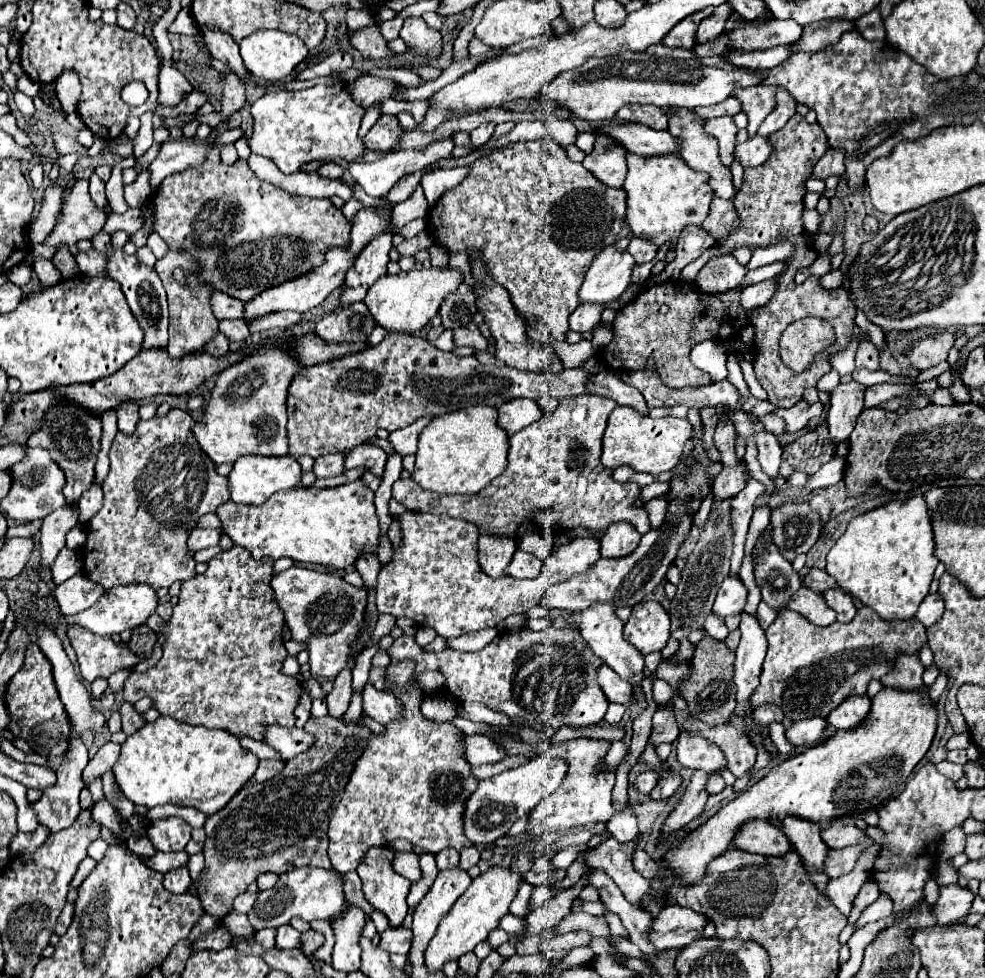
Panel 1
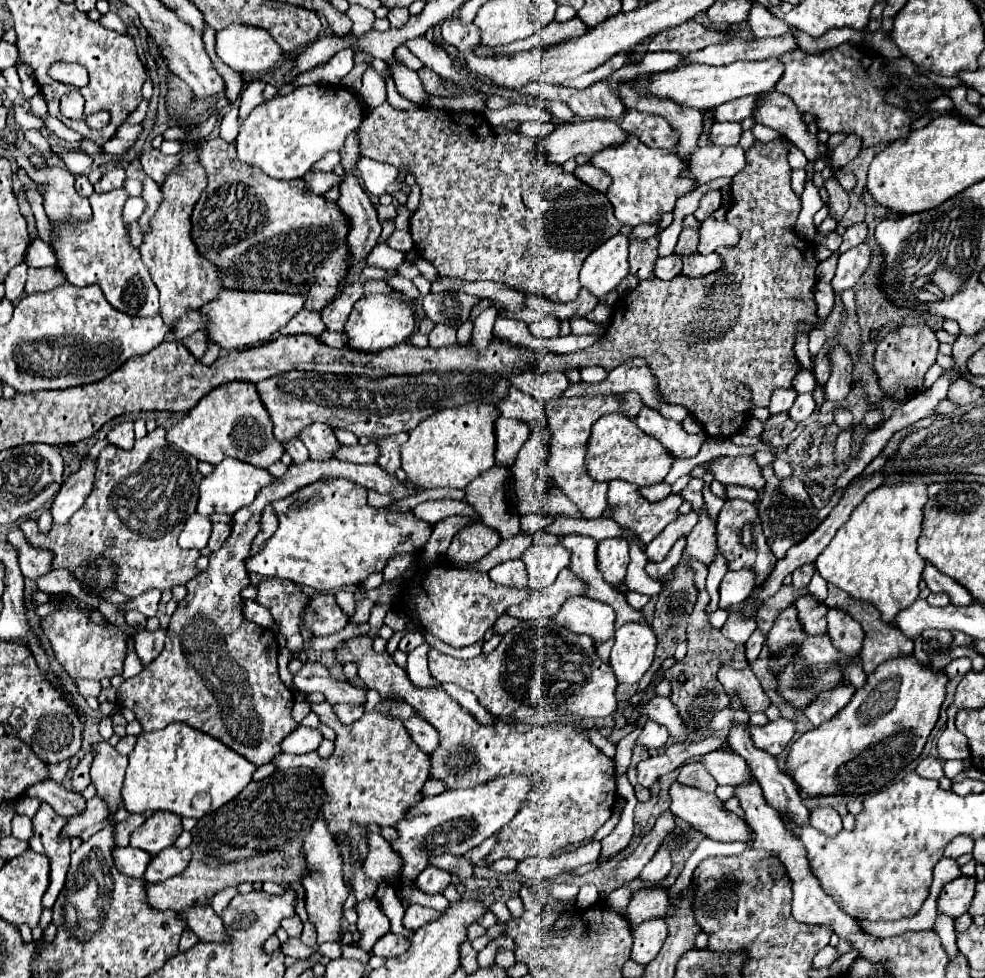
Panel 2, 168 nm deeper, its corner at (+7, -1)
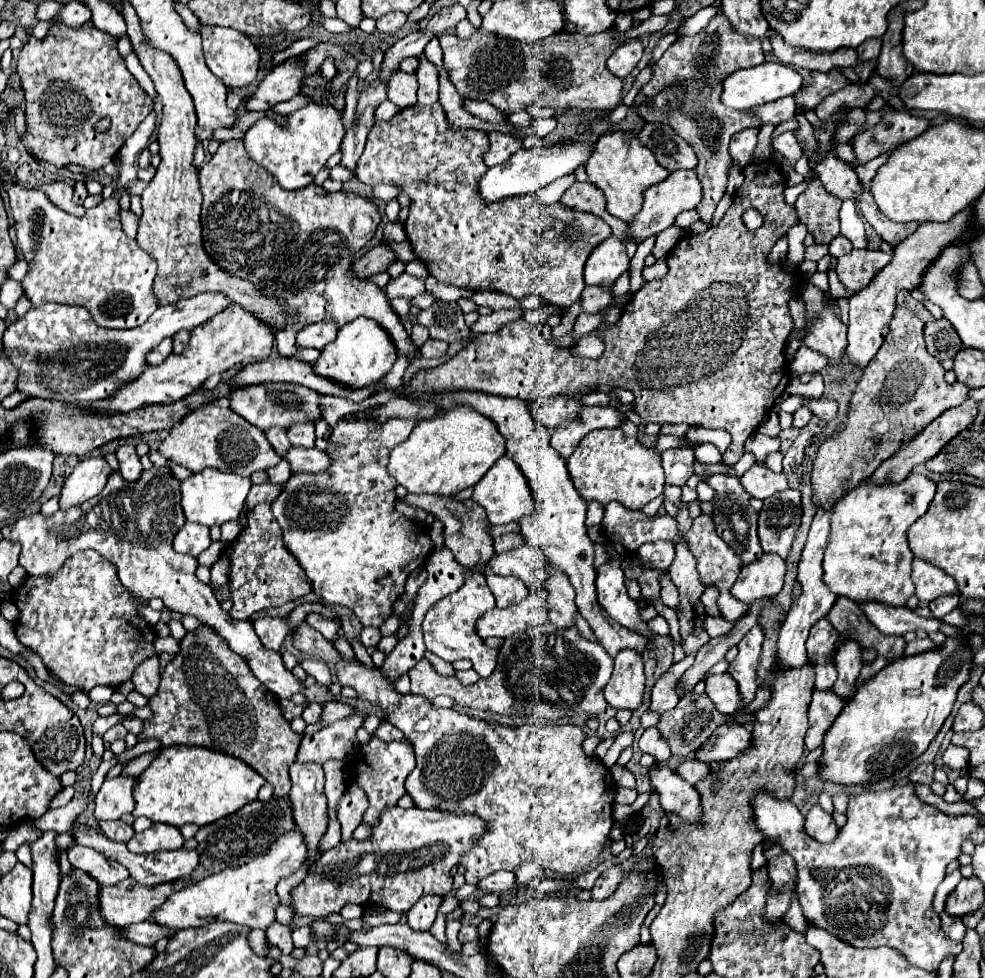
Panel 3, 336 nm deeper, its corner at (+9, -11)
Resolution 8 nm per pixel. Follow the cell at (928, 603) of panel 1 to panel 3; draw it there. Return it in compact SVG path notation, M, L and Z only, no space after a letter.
M958 594L956 596L942 596L942 598L932 600L928 604L928 608L930 608L930 612L932 612L934 618L944 618L946 614L950 614L958 606L958 598L960 598Z

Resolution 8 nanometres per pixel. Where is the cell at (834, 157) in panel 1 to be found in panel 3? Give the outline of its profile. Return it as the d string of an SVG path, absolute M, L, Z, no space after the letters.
M890 112L882 116L882 120L856 134L852 138L852 150L854 150L854 166L866 164L872 158L880 156L886 150L896 148L898 144L904 144L916 136L920 136L930 126L928 120L910 116L906 112Z

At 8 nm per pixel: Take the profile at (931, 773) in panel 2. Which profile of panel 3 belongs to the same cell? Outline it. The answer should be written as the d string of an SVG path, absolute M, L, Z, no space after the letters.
M920 764L908 778L914 784L932 784L934 782L934 770L936 770L934 764Z

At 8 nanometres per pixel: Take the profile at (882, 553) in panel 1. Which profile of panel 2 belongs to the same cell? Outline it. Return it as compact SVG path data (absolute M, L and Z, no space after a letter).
M884 484L872 490L816 558L818 574L850 596L870 602L882 620L892 624L898 610L910 606L920 594L918 584L922 580L924 558L916 552L916 540L922 532L922 508L926 502L928 492L924 484Z

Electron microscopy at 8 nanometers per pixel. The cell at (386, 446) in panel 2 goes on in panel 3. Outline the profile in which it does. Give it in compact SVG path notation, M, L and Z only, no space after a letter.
M392 418L384 426L370 420L340 420L330 436L332 442L340 442L340 448L326 450L332 454L332 468L316 476L292 474L284 484L284 492L274 502L274 516L282 528L284 546L304 568L312 582L312 592L320 596L326 606L348 606L354 610L362 626L380 626L392 614L392 604L404 592L406 578L412 570L420 568L432 552L428 528L410 522L394 510L396 480L392 480L386 470L390 452L408 440L414 426L416 420L406 418Z

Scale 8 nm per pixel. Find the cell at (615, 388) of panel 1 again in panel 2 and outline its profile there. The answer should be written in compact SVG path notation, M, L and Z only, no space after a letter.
M642 408L642 412L636 418L636 426L650 438L656 438L672 458L694 458L700 450L700 446L706 440L706 434L686 434L682 424L662 418L652 408Z

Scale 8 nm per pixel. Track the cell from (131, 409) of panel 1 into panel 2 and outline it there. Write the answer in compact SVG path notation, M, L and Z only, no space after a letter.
M120 422L114 426L108 434L108 442L122 448L122 450L132 450L134 446L134 424L132 422Z

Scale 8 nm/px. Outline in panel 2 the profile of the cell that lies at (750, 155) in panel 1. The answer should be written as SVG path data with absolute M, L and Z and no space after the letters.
M708 144L704 148L694 150L694 154L686 160L686 174L698 182L698 186L720 178L734 176L744 168L744 150L740 146L714 146Z

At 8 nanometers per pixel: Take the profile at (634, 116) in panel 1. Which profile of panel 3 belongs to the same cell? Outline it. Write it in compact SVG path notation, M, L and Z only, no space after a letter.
M646 122L638 132L638 140L642 146L650 148L658 164L670 172L680 168L696 168L696 154L692 146L682 140L668 124Z

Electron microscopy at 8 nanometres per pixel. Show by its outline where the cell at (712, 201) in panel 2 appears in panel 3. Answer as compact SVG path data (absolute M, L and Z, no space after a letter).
M722 14L714 16L704 30L700 30L692 38L676 40L662 58L652 68L652 80L640 88L642 94L654 96L660 92L660 88L666 88L672 80L692 80L692 96L684 100L684 108L680 112L674 112L672 116L660 116L660 112L648 112L644 106L638 106L640 116L646 122L664 122L674 128L676 134L680 134L696 152L698 166L696 172L700 180L704 180L704 198L700 202L698 214L702 222L710 222L716 204L724 196L726 182L728 182L728 166L732 158L728 156L728 140L734 132L740 132L748 126L760 126L752 116L744 116L744 112L732 112L732 108L724 108L720 104L720 84L724 76L732 74L738 68L750 68L756 64L756 60L764 60L764 52L760 46L760 38L754 36L742 36L732 30L728 20L724 20Z

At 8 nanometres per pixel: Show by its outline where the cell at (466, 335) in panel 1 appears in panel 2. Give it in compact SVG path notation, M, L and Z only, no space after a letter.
M436 324L434 330L428 334L430 338L430 346L432 348L442 348L442 346L450 346L456 342L456 328L446 326L446 324Z

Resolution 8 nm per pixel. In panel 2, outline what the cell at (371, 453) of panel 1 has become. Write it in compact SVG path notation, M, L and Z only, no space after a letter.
M322 422L306 426L306 430L302 430L300 434L300 440L304 442L304 446L310 452L310 458L314 460L330 460L332 452L338 448L338 440L334 438L330 426Z

